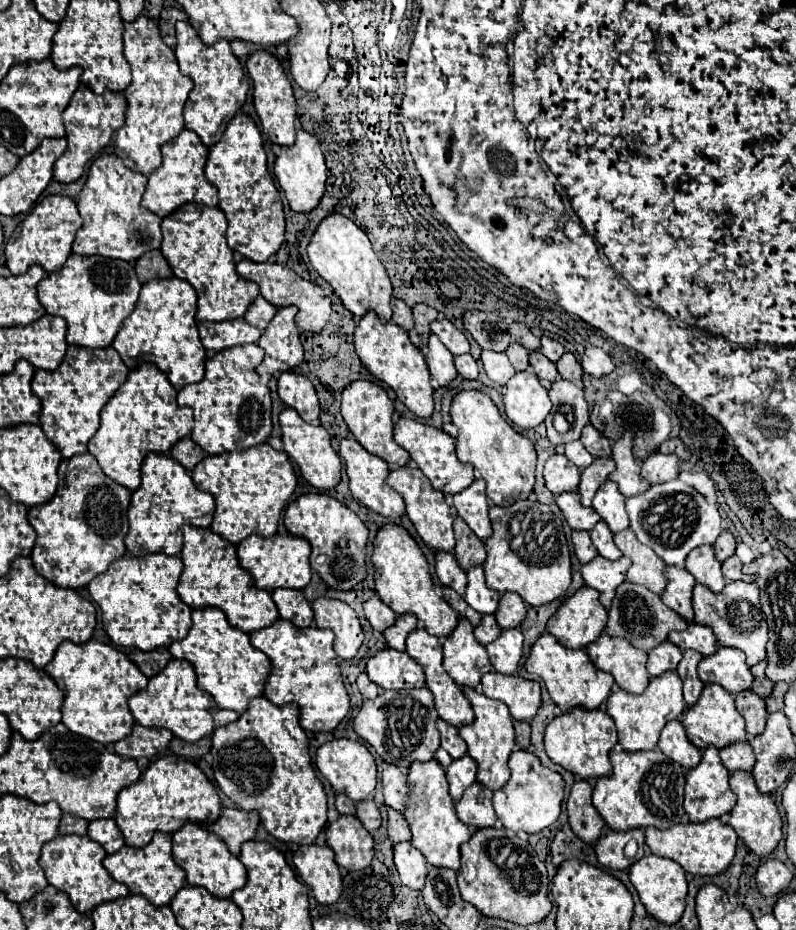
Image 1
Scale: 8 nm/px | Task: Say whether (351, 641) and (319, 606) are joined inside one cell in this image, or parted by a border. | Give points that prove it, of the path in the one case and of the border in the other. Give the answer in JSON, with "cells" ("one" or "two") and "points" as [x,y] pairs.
{"cells":"one","points":[[344,622],[341,608]]}

